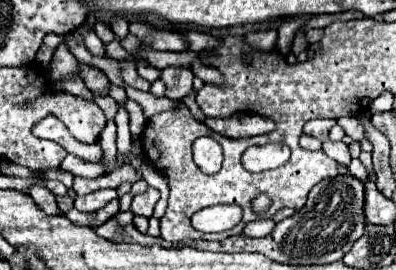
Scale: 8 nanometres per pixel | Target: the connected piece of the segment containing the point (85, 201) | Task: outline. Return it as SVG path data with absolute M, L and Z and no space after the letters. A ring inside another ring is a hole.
M101 189L101 191L89 193L89 195L77 197L77 199L75 199L75 209L93 213L93 211L99 211L101 207L105 207L105 205L107 205L111 199L115 199L115 197L117 197L117 191L113 191L113 189Z

